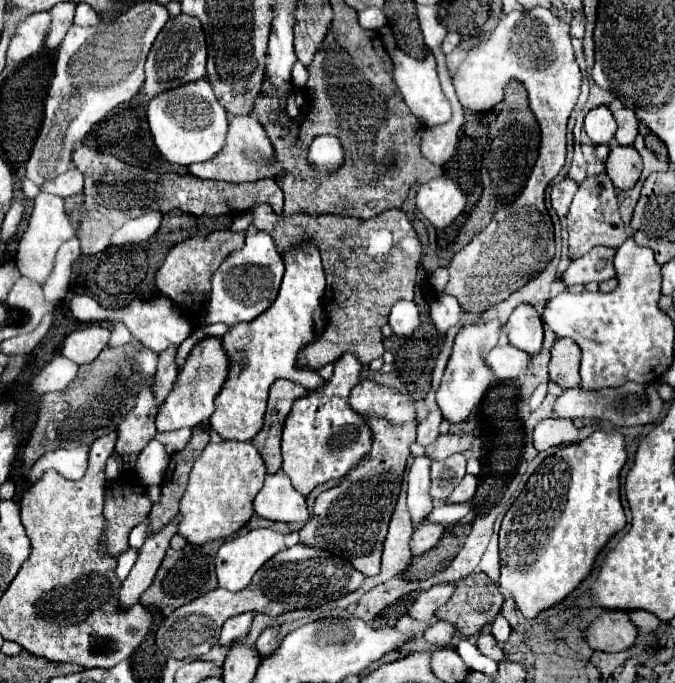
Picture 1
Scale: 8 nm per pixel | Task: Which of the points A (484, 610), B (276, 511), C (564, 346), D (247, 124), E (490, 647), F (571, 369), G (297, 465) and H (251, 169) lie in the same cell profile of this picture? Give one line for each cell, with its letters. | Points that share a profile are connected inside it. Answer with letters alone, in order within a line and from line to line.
A
B
C F
D H
E
G

